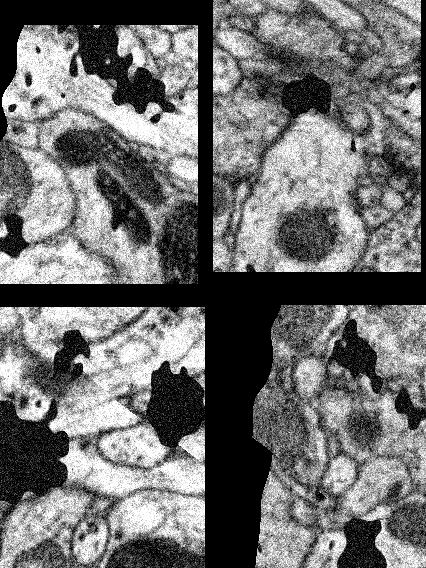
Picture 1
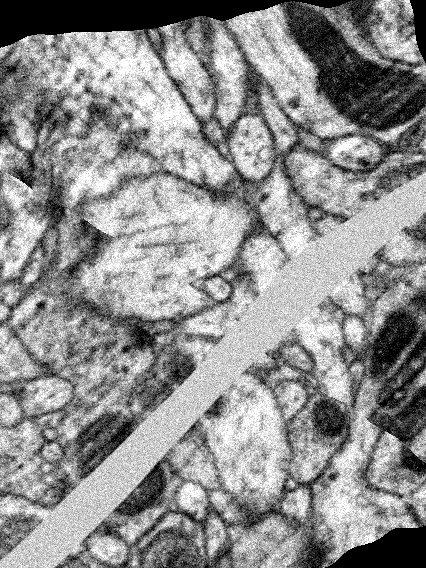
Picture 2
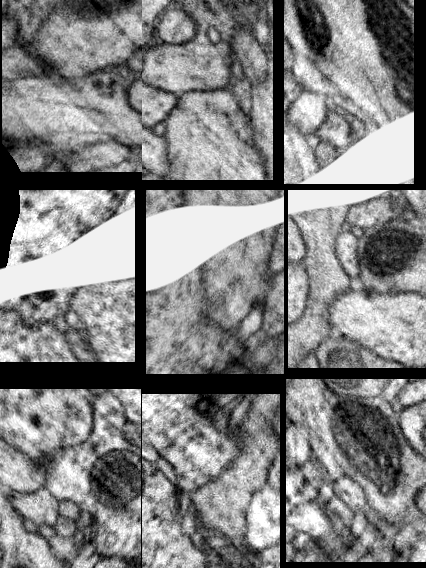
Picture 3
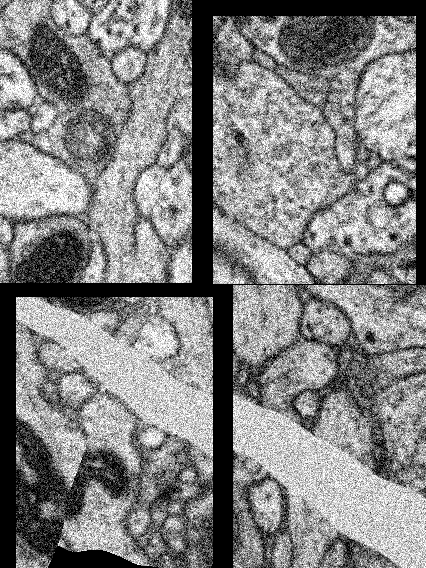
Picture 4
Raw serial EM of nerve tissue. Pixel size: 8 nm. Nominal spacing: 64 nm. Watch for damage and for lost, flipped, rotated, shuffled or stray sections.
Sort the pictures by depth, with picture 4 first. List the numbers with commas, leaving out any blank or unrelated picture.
4, 3, 2, 1

